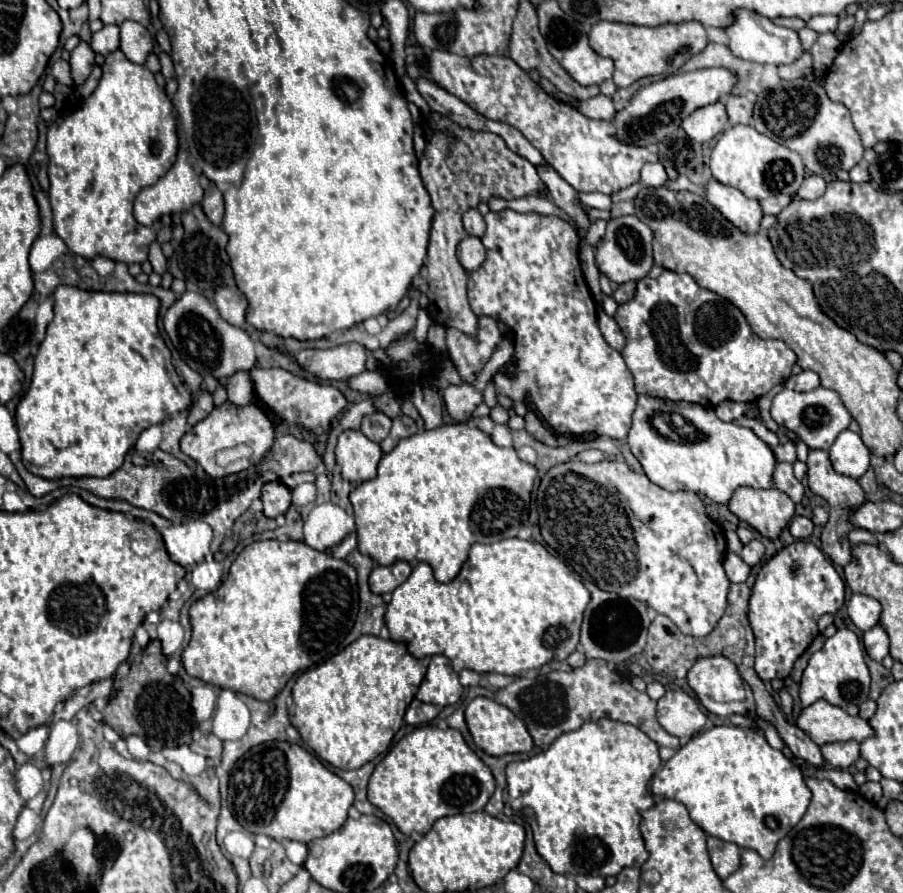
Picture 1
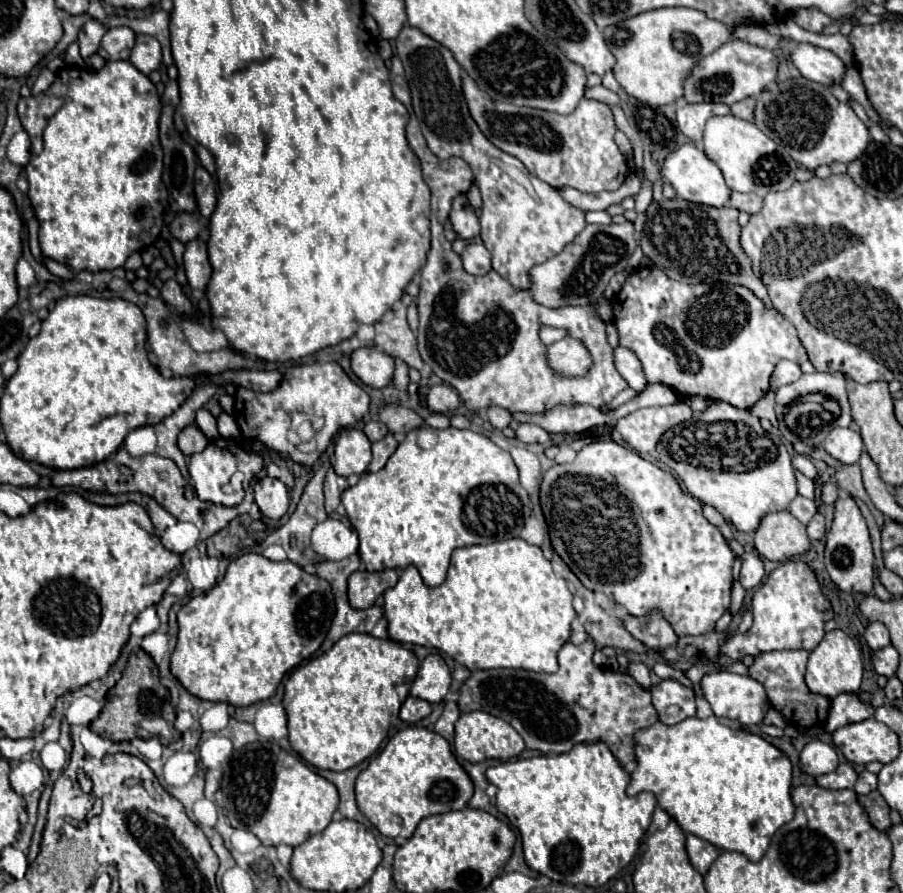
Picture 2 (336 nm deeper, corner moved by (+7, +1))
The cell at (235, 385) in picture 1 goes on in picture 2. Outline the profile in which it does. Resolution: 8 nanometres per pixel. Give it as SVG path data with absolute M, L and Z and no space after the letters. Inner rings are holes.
M221 413L219 419L217 419L217 425L219 425L219 435L225 437L225 439L237 439L241 437L241 429L239 425L235 423L235 419L227 413Z

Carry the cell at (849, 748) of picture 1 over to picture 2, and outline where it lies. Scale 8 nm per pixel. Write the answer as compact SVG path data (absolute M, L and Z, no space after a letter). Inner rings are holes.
M813 739L809 741L803 751L801 751L801 759L799 759L799 767L803 773L811 775L811 777L817 777L817 775L825 775L825 773L831 773L835 771L839 765L839 757L837 757L837 751L819 741L819 739Z

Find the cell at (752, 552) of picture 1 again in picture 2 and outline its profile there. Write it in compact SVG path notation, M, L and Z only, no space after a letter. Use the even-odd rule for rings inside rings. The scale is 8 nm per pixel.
M745 553L743 555L743 567L741 567L741 585L743 589L755 589L763 581L765 569L763 561L755 553Z

